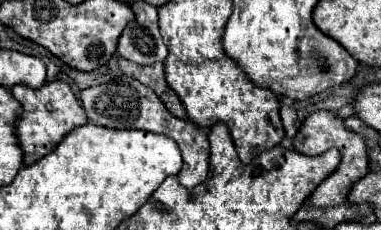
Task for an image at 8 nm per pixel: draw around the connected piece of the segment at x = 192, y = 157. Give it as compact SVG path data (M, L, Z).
M123 76L117 82L107 82L107 84L99 84L99 86L83 90L81 102L93 124L107 126L107 128L139 128L139 130L157 132L157 134L165 134L165 136L173 138L179 144L181 154L183 154L183 168L179 172L181 186L195 188L197 184L201 184L207 178L207 174L209 174L209 140L207 140L205 130L189 120L175 118L151 88L143 86L141 82L137 82L133 78Z

